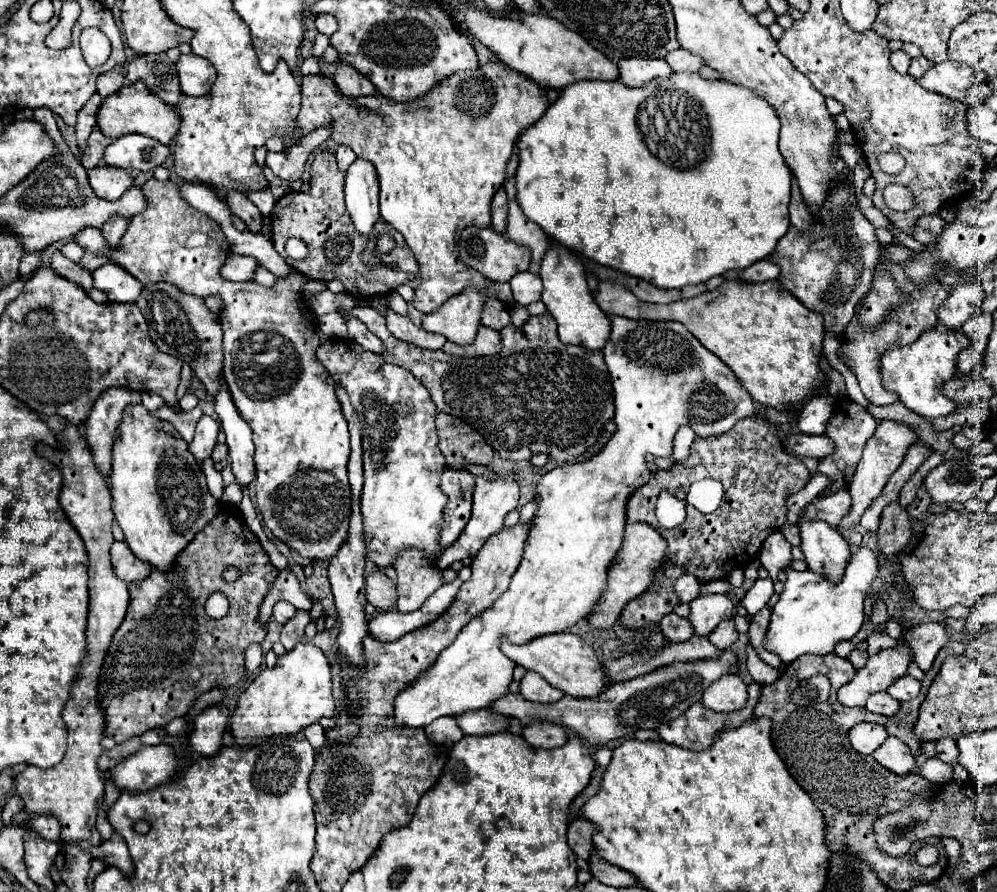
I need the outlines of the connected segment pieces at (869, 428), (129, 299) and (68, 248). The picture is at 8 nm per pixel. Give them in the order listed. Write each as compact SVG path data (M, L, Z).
M843 398L843 400L839 400L837 404L841 406L841 412L837 412L837 414L831 418L829 426L827 426L827 436L835 442L837 448L835 448L835 454L823 458L823 460L819 462L819 468L817 468L819 474L825 474L825 476L829 476L829 478L833 480L833 486L825 490L827 494L829 494L829 492L837 492L837 490L845 490L845 488L849 486L851 476L853 476L853 472L855 472L855 468L857 468L857 462L861 460L865 442L875 434L875 428L877 428L877 420L875 420L871 414L867 414L863 406L851 402L849 398Z
M109 262L109 264L93 270L91 274L93 274L93 288L103 290L107 294L109 302L117 302L117 304L137 302L137 294L141 294L141 290L137 290L137 286L141 286L141 284L121 266Z
M69 242L69 244L65 244L65 246L61 248L61 254L65 254L65 258L69 258L69 260L79 262L79 258L85 254L85 250L83 250L79 244Z

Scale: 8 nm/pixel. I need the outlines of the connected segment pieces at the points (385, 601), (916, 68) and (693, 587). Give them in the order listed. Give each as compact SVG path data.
M375 570L367 576L367 602L375 608L387 612L397 604L397 588L395 582L389 580L381 570Z
M923 56L913 58L913 60L911 60L911 66L909 66L909 74L911 74L913 78L921 78L931 66L933 66L933 62L929 62L929 60L923 58Z
M691 574L679 576L679 580L675 582L675 592L681 598L681 602L691 602L693 598L699 598L699 594L701 594L697 578Z

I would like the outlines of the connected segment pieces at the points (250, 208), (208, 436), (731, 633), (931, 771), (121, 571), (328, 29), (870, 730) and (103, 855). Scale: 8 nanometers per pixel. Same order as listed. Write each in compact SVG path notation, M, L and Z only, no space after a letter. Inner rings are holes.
M235 192L235 194L229 194L227 198L227 204L231 208L233 214L237 214L245 224L247 224L247 230L257 234L261 232L261 226L263 226L263 214L257 210L257 206L241 192Z
M203 416L201 422L197 424L195 438L189 444L189 452L197 458L199 466L211 456L211 452L213 452L213 448L217 444L217 434L219 434L219 424L213 418Z
M723 620L709 636L711 644L715 644L719 650L727 650L731 648L731 644L739 638L739 632L735 630L735 624L733 620Z
M933 757L920 767L920 775L936 785L941 785L952 780L952 770L952 766Z
M113 542L113 546L111 546L111 562L113 562L115 574L125 582L145 580L153 570L147 562L137 560L125 542Z
M319 14L315 18L315 28L325 34L325 36L331 36L335 30L337 30L337 20L331 16L331 14Z
M857 724L849 730L849 744L859 754L873 754L887 738L887 730L879 724Z
M113 834L109 840L103 840L99 846L87 850L91 858L101 860L105 866L119 868L125 876L133 874L133 860L129 856L129 848L121 834Z

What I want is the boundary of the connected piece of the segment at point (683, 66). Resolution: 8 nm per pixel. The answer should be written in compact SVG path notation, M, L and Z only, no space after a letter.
M683 48L669 52L665 56L665 60L673 68L673 72L697 72L701 66L705 66L705 60L701 56L691 54L691 52L683 50Z

